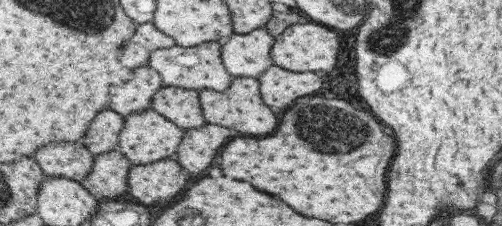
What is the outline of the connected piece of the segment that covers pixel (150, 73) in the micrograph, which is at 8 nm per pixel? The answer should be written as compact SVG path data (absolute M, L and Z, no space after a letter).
M150 65L133 69L133 78L121 86L113 86L109 108L124 117L152 108L152 98L160 90L161 77Z

